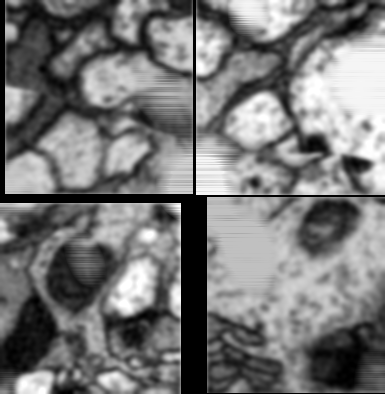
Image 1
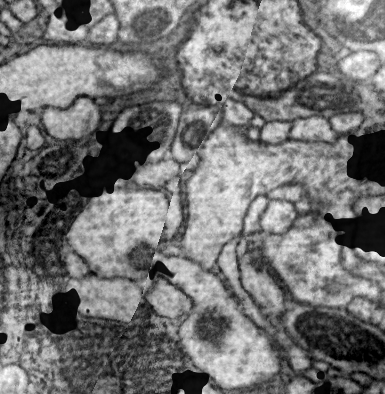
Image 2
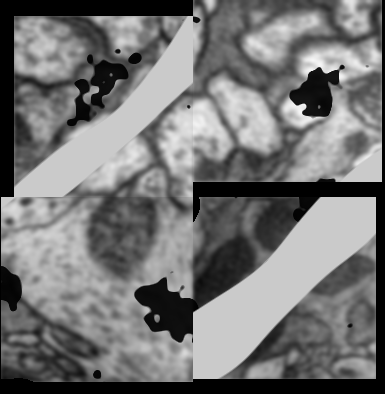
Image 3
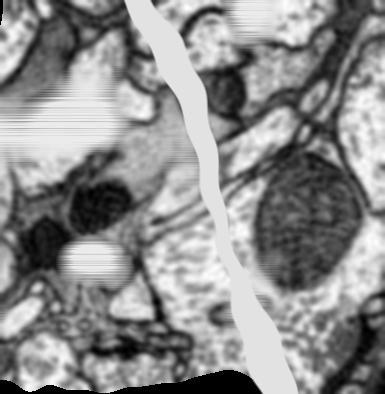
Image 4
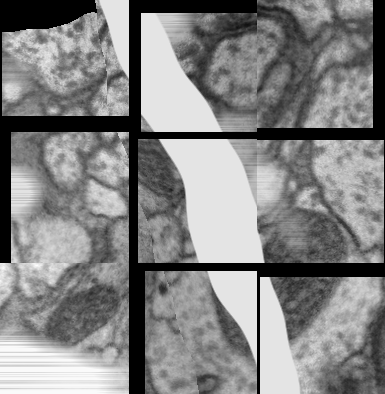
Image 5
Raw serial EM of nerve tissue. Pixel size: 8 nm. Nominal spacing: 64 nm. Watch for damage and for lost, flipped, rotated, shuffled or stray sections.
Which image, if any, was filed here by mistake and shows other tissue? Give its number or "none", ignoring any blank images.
2

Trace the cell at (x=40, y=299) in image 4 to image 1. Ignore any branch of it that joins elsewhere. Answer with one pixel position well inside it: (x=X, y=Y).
(x=32, y=390)

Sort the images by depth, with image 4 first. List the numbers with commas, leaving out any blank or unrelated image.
4, 5, 3, 1

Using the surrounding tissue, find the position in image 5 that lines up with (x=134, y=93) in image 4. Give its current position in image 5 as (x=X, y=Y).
(x=108, y=189)

